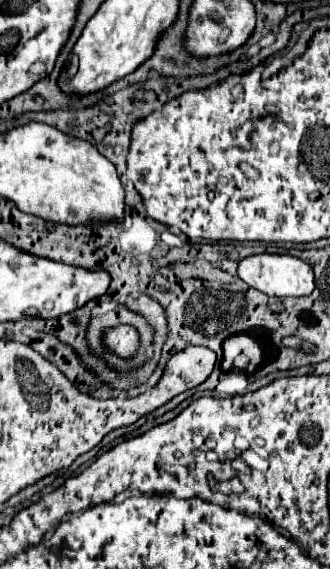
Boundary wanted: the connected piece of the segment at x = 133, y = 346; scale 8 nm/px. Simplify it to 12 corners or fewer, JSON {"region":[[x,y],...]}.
{"region":[[130,325],[108,329],[106,345],[130,359],[138,349],[138,333]]}

